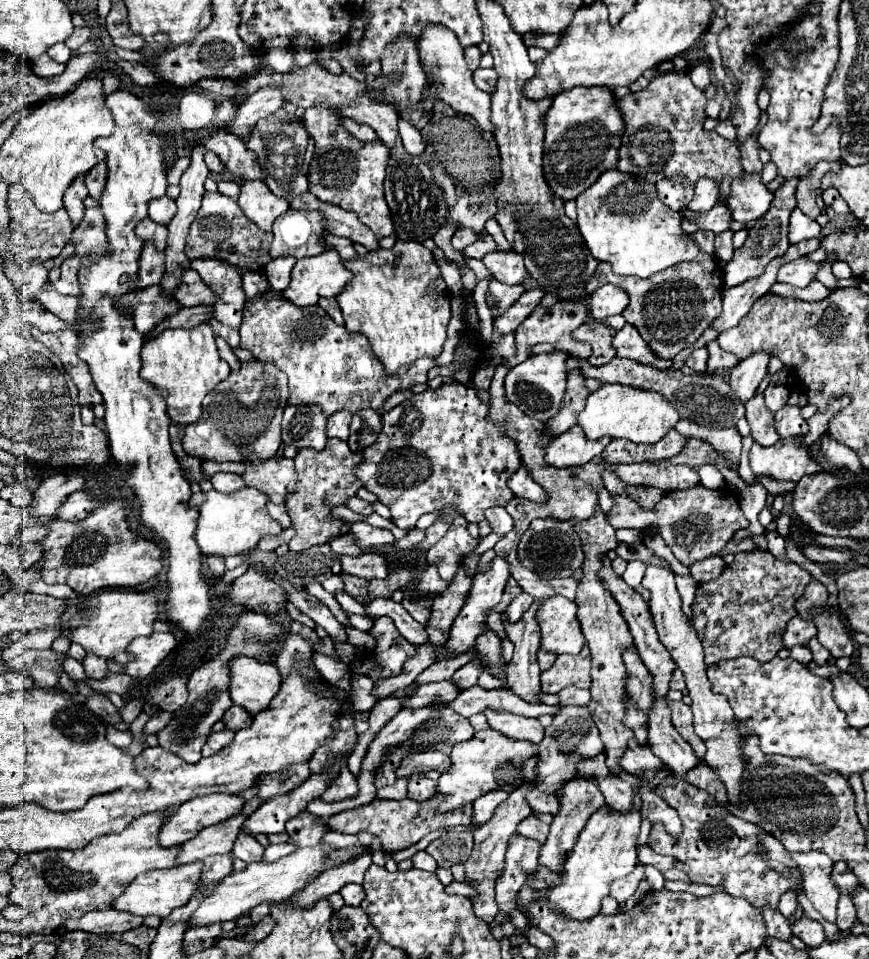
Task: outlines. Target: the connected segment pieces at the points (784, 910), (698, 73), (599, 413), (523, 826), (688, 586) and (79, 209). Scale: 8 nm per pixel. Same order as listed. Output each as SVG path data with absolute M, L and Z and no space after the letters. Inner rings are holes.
M787 892L781 896L778 909L786 918L793 916L797 908L797 899L792 892Z
M697 63L695 69L691 71L691 81L693 85L697 85L701 91L707 89L707 85L711 83L711 69L707 63Z
M605 383L599 391L587 397L587 405L577 417L577 425L583 427L587 439L629 439L633 443L657 443L679 421L675 407L657 391L639 389L621 383Z
M529 815L527 819L523 819L519 823L517 833L525 835L525 837L531 837L531 839L537 839L539 843L545 843L545 839L549 835L549 825L547 823L541 823L535 815Z
M675 575L675 581L677 581L677 589L679 589L679 593L681 593L681 599L683 599L685 613L691 617L691 603L693 603L693 595L695 595L697 581L695 581L691 575L687 575L687 577Z
M85 173L77 175L75 181L65 191L65 207L69 211L73 225L77 225L83 219L83 199L87 197L87 187L83 179L85 179Z

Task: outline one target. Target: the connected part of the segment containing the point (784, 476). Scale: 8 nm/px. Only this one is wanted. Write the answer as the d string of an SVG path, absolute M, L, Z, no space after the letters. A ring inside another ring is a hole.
M803 435L777 441L773 447L753 443L749 453L755 475L773 475L779 481L799 481L803 475L817 475L823 467L811 459L809 447L803 445Z

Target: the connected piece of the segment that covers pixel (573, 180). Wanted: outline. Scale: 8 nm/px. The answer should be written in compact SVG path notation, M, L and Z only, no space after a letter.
M575 87L573 91L557 93L553 97L553 105L545 115L545 179L555 195L563 197L565 201L577 199L585 189L589 189L603 171L615 169L619 163L619 147L621 135L625 131L625 121L621 111L617 109L617 97L607 87Z

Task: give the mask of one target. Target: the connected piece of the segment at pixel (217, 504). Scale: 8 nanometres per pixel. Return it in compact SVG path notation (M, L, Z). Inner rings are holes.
M243 487L235 493L219 493L215 489L209 493L199 491L193 495L193 505L199 509L195 539L203 555L239 555L257 547L257 541L261 537L279 535L283 529L281 523L267 513L267 495L259 489Z

